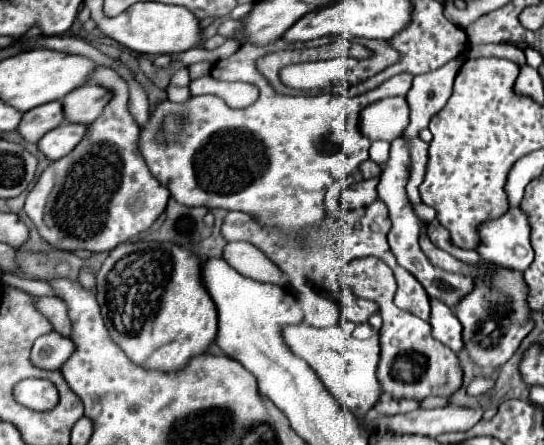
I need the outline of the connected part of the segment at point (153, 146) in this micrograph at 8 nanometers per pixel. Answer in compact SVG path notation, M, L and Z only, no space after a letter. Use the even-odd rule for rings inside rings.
M322 37L308 42L296 42L286 44L282 40L274 42L266 48L256 48L250 44L240 46L236 54L230 58L218 60L212 68L212 78L222 82L248 82L258 86L260 98L250 104L248 108L236 110L230 108L220 96L206 94L206 96L192 96L190 102L184 106L176 106L172 102L162 102L156 112L150 116L148 126L140 132L140 152L154 174L154 178L166 186L174 200L178 200L184 206L206 206L206 208L224 208L224 210L240 210L248 216L252 216L260 226L272 228L282 232L288 238L300 236L304 228L316 228L326 220L326 208L324 208L324 194L328 186L334 180L340 180L354 172L364 160L368 160L368 148L370 142L358 134L358 116L360 110L364 110L368 104L392 98L392 96L406 96L412 86L412 76L392 76L390 80L382 82L374 90L368 90L360 96L348 98L340 94L318 94L314 98L308 96L284 96L278 94L272 84L260 74L256 68L256 62L270 54L280 50L296 50L312 48L334 42L334 37ZM178 114L182 116L182 132L174 142L158 142L158 132L162 130L164 116Z

